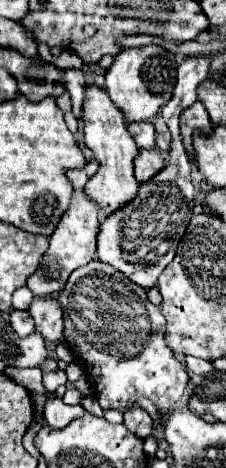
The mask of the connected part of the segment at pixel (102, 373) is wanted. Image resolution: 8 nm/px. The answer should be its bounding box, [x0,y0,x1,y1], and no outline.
[57,260,189,416]

